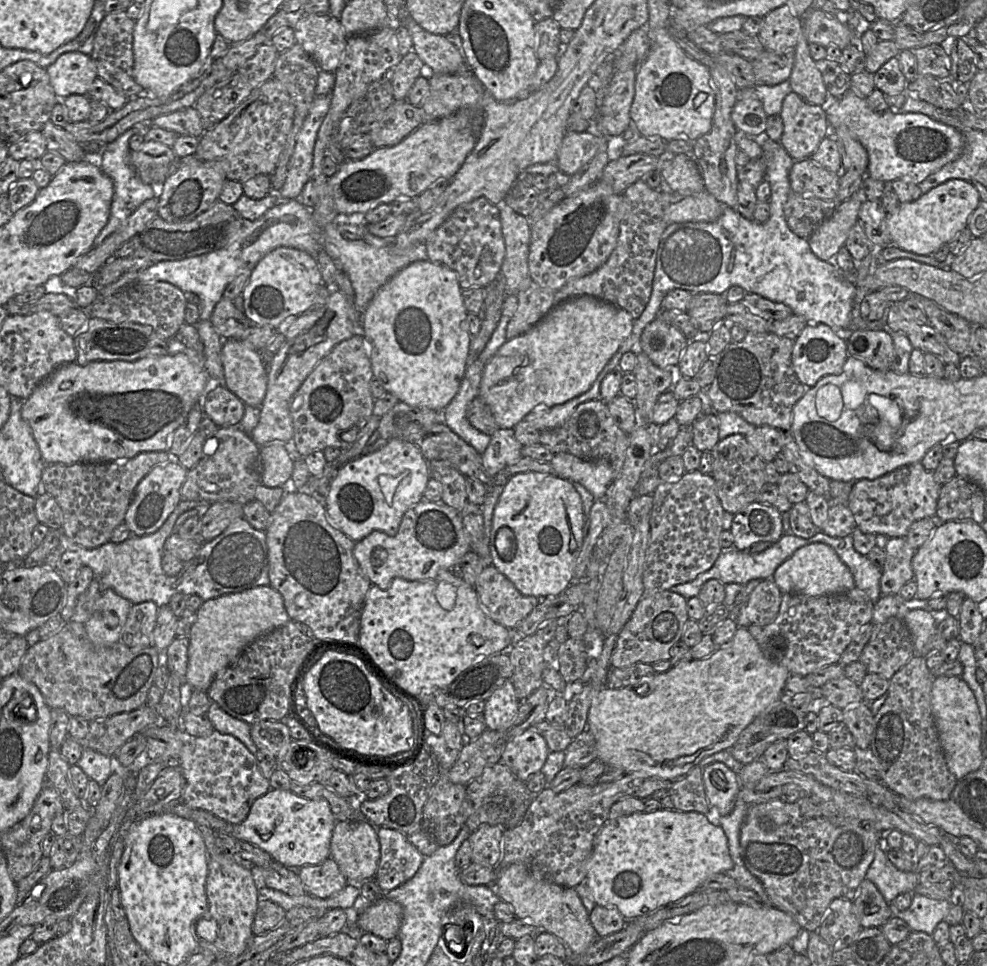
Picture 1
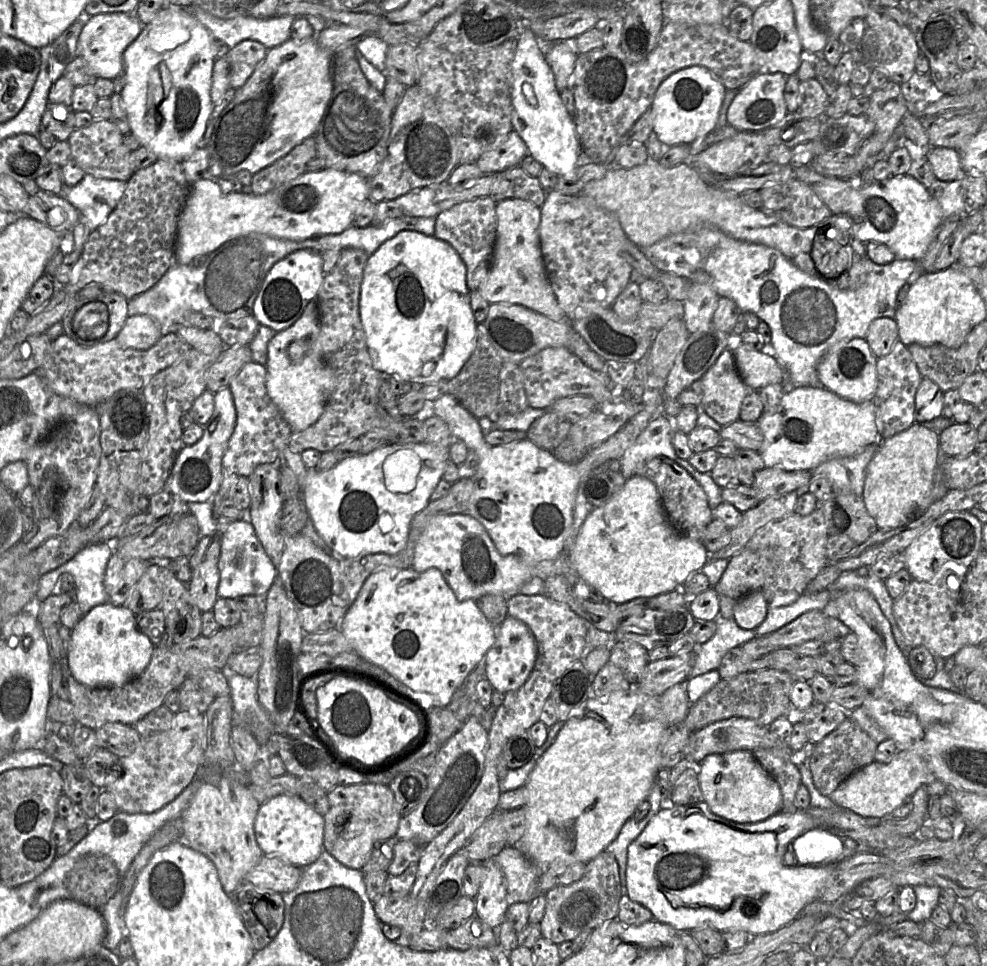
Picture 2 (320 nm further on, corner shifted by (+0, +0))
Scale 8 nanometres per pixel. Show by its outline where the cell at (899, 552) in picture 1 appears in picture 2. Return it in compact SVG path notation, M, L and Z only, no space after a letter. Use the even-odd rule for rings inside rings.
M822 610L809 611L802 614L797 619L780 628L779 630L768 634L764 637L759 637L757 642L763 647L777 647L778 649L792 648L811 640L820 640L826 630L827 616Z

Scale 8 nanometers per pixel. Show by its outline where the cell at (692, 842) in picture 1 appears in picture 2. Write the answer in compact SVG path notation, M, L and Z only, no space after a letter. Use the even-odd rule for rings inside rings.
M701 802L701 803L697 803L694 805L683 805L683 806L673 806L670 808L662 808L659 813L657 815L655 815L647 824L647 826L645 827L645 829L641 832L641 834L632 842L630 843L630 845L628 846L628 851L627 851L627 867L626 867L626 874L625 874L625 882L626 882L626 889L627 889L627 895L629 896L629 898L632 901L638 902L640 904L642 904L643 906L645 906L646 908L648 908L652 914L653 914L653 919L661 922L661 923L666 923L666 924L670 924L674 929L676 929L677 931L687 931L687 932L691 932L695 929L699 929L699 928L711 928L714 930L717 930L719 932L723 932L723 931L744 931L747 932L750 936L754 937L754 936L759 936L759 935L765 935L765 934L769 934L769 933L773 933L776 932L777 930L787 926L788 924L790 924L792 921L794 921L801 913L802 909L807 906L808 904L814 902L815 900L817 900L818 898L818 893L819 891L822 889L824 883L826 882L826 880L828 879L830 873L832 872L832 870L835 868L836 866L836 862L831 862L829 864L826 865L821 865L821 866L801 866L797 863L797 860L795 858L795 852L792 846L793 841L802 836L803 834L805 834L806 832L815 829L815 828L829 828L829 827L825 827L823 825L823 823L815 816L813 816L812 814L810 814L808 812L808 810L799 810L795 813L785 813L785 812L778 812L777 814L763 820L763 821L759 821L757 823L748 823L748 824L739 824L739 823L735 823L729 820L726 820L720 816L717 816L715 814L713 814L707 803L706 802Z

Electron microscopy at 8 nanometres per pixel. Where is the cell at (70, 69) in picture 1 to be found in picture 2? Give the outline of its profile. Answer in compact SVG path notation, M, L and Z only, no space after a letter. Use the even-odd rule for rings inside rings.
M122 12L104 13L90 16L83 26L77 42L77 55L88 64L95 77L113 80L124 71L123 53L128 45L138 37L144 24L133 14Z

